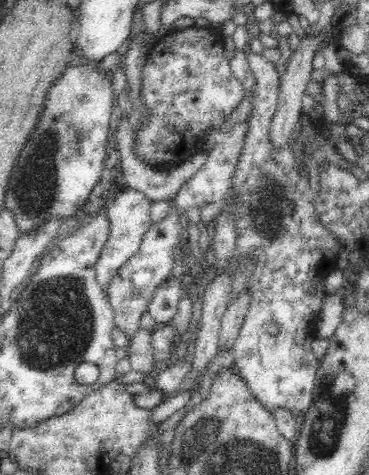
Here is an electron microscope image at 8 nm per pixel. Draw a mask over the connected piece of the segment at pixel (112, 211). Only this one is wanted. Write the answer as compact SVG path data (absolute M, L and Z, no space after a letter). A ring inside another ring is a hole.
M128 188L125 192L121 192L117 198L113 198L113 202L107 206L109 232L95 266L97 282L105 295L107 295L107 291L105 291L107 286L111 284L111 278L139 250L143 235L150 229L152 225L149 216L151 203L152 201L145 194Z

